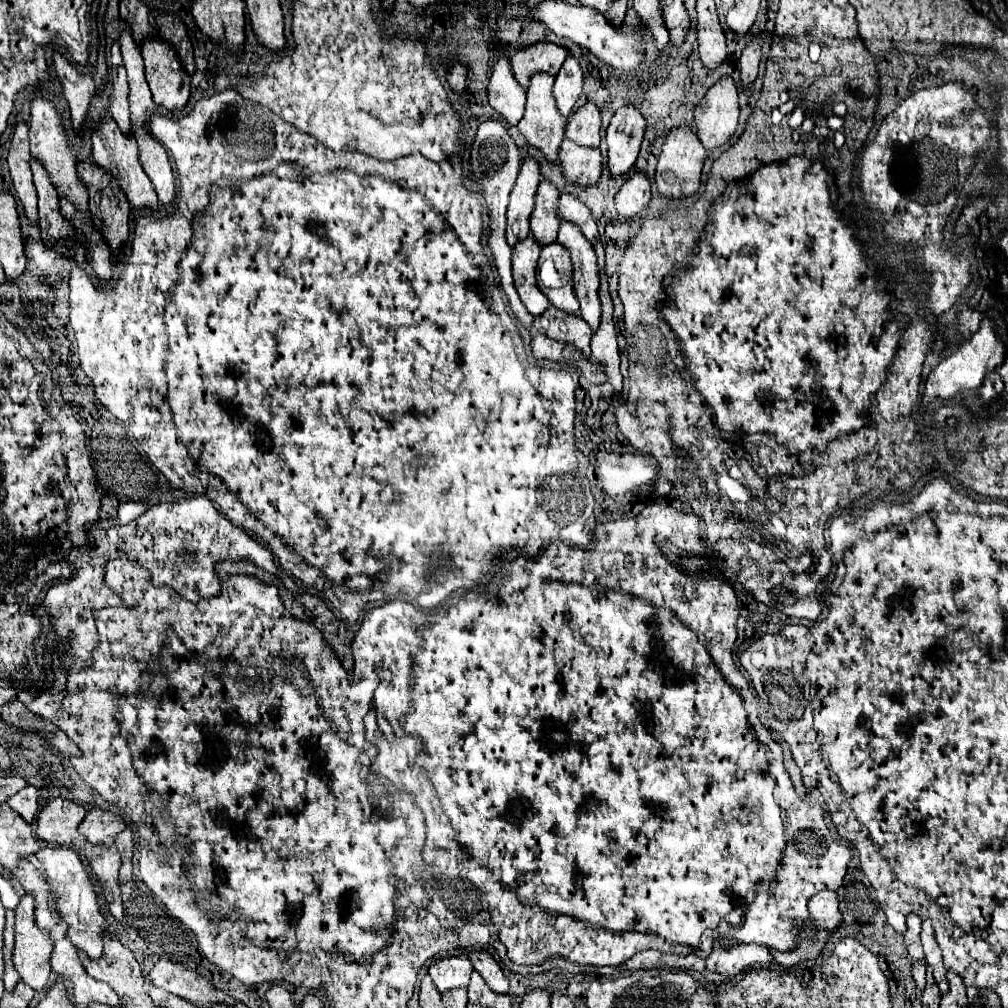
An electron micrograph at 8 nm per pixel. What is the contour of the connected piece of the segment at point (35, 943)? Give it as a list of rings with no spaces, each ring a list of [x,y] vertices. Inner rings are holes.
[[[25,894],[15,910],[13,964],[21,980],[39,992],[47,986],[49,980],[49,956],[53,952],[53,942],[47,930],[37,928],[33,908],[33,896]]]

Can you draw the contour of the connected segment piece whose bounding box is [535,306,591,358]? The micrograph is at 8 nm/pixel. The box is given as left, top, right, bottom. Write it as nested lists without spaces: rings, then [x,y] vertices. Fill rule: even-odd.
[[[549,306],[541,316],[535,318],[535,330],[553,340],[575,346],[587,358],[591,356],[591,328],[585,324],[585,320],[581,320],[581,316],[567,316],[567,312]]]

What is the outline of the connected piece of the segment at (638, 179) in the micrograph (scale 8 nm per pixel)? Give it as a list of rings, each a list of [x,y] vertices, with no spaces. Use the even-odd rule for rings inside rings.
[[[631,172],[615,196],[615,206],[619,216],[623,220],[637,218],[641,210],[649,204],[649,198],[651,198],[649,178],[641,172]]]

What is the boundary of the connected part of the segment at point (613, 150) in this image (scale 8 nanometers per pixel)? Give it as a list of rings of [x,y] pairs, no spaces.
[[[623,106],[613,116],[609,128],[607,128],[607,168],[611,172],[611,178],[625,176],[639,154],[639,146],[645,132],[645,120],[633,106]]]

